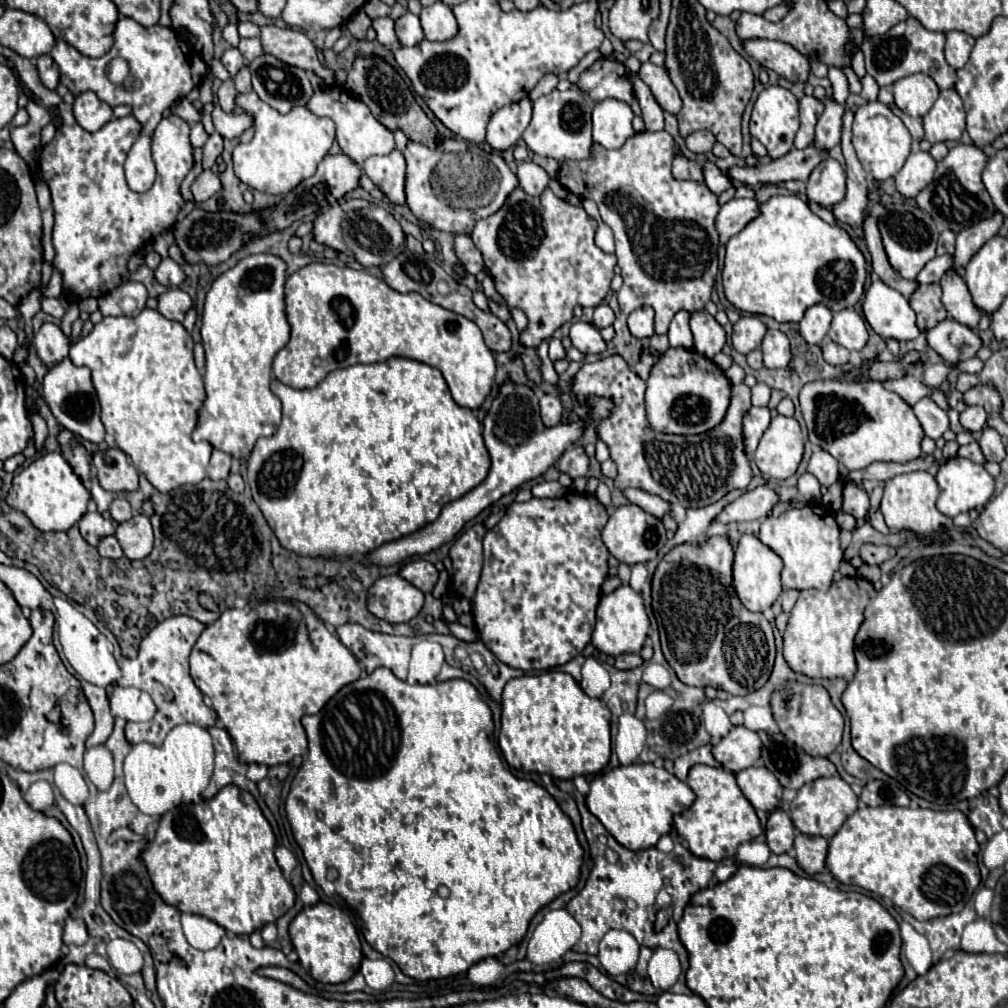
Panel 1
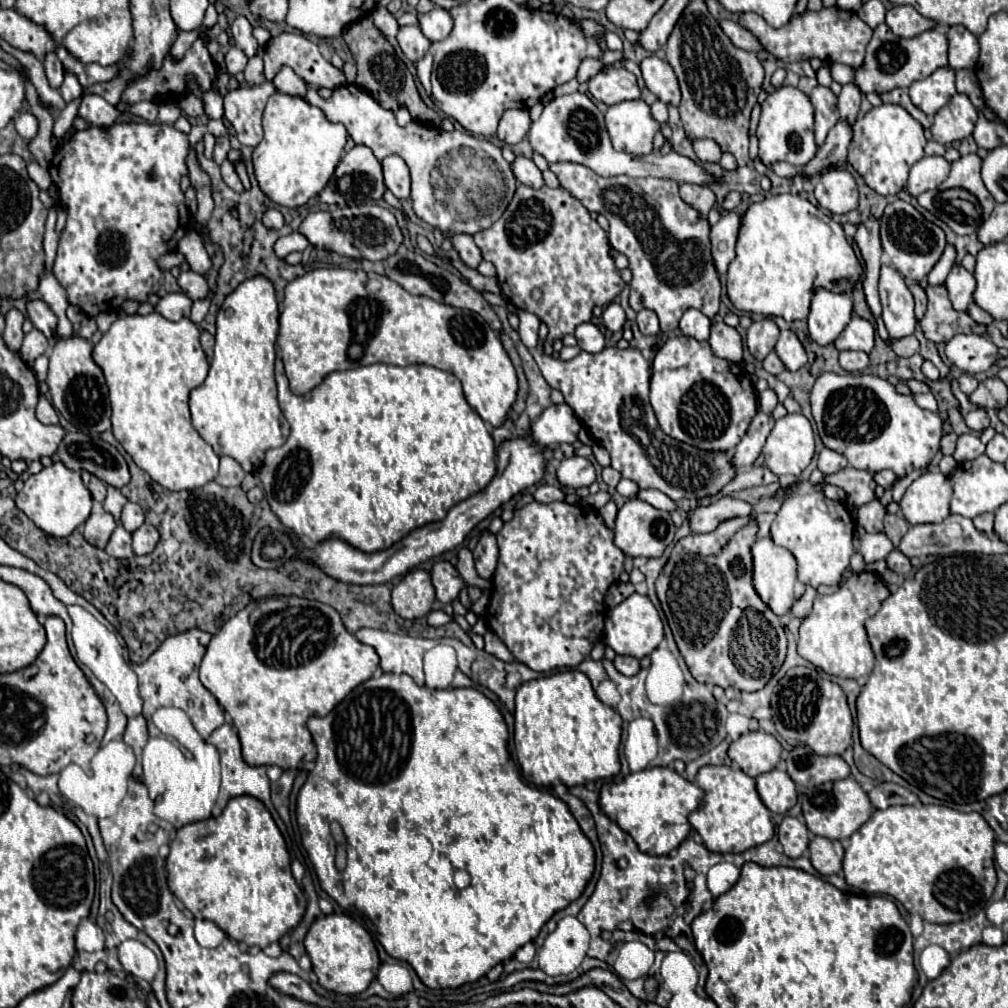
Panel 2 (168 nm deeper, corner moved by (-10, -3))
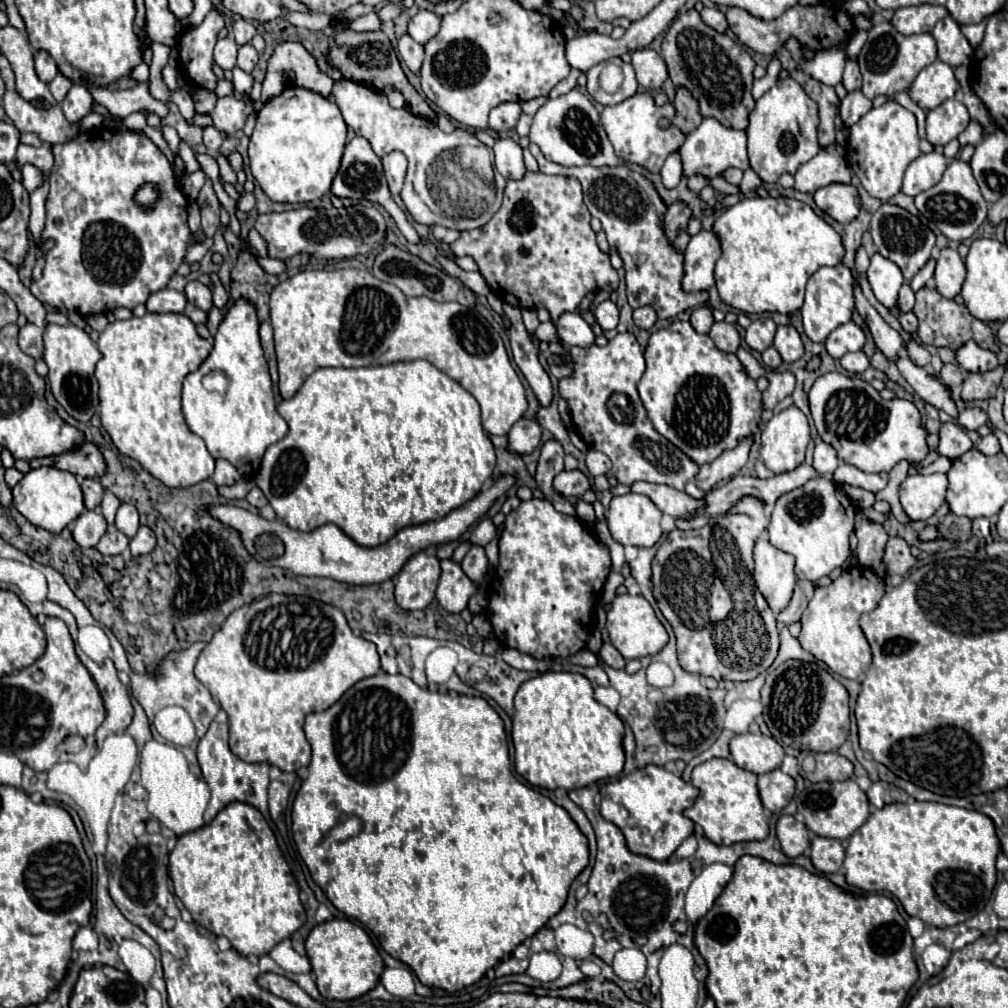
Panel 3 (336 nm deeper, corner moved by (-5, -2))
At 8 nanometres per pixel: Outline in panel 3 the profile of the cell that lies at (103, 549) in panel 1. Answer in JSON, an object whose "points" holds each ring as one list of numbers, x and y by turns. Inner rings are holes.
{"points":[[108,526,106,534,96,544,96,550,100,554,122,554,128,548,128,542,130,540,116,526]]}

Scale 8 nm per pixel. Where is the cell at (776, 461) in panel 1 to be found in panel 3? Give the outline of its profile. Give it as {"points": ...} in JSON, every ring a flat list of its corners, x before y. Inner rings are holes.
{"points":[[794,406,774,414,766,428,762,430,762,444,760,444,760,458,766,464,768,470,774,474,782,474,788,470,794,470,804,462,804,452,810,442,810,426,808,418]]}

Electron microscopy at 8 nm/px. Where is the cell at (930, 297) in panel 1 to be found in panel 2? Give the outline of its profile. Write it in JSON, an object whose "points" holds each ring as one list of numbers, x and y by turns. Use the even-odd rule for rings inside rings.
{"points":[[945,285,925,287,929,305,925,317,919,321,925,337,933,343,945,343,957,333,981,333,985,335,985,325,975,323,967,313,959,313,951,307],[981,327,981,329,979,329]]}

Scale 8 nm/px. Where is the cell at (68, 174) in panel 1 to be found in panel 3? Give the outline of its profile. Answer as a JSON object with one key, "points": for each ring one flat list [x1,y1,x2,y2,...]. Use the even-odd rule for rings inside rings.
{"points":[[96,128,82,132,70,142,52,144,52,154,54,168,50,174,46,224,40,242,44,244,46,240,52,240,54,246,44,254,40,280,32,280,30,284,32,294,40,302,76,310,82,316,104,314,122,306,132,310,134,306,144,304,152,292,166,288,168,280,184,262,186,250,194,238,186,220,188,202,168,158,150,138,116,128],[144,182,156,184,162,192,152,212,144,212,134,204,134,192]]}

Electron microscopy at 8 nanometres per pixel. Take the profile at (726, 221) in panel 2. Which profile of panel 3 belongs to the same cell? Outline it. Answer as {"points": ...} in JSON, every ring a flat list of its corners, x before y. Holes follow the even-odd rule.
{"points":[[700,230,696,236,690,238,688,248,684,252,684,292,694,294,710,290,714,286,714,266,720,254,722,248,712,232]]}

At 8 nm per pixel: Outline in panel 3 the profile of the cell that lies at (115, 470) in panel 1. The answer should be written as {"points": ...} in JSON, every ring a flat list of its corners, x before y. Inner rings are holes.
{"points":[[84,442,80,448,64,452,60,456,50,456,50,458,34,458,30,460,30,468,40,468,40,466,52,466,58,470,66,470,84,478,96,478,104,472,104,460,100,450]]}

